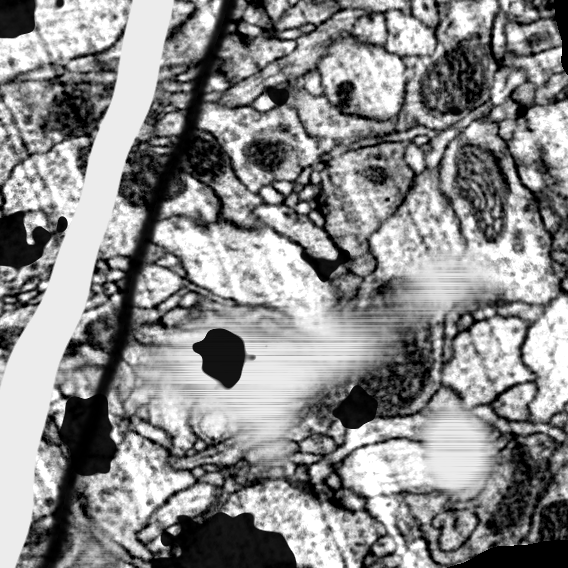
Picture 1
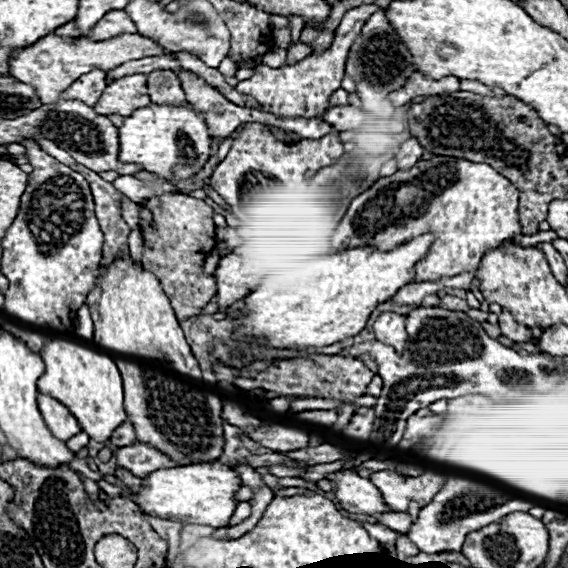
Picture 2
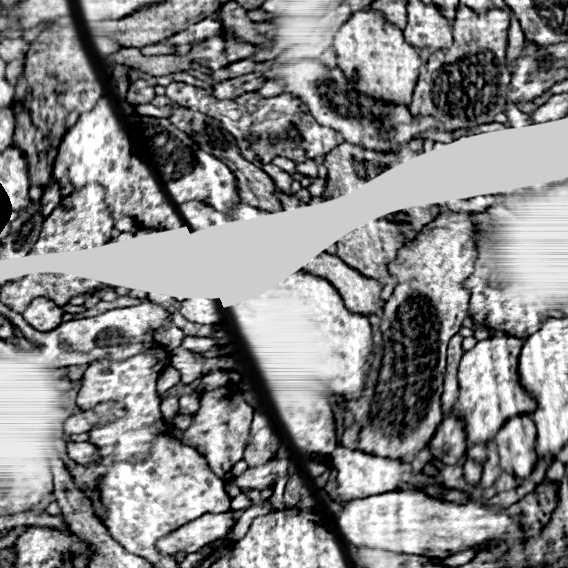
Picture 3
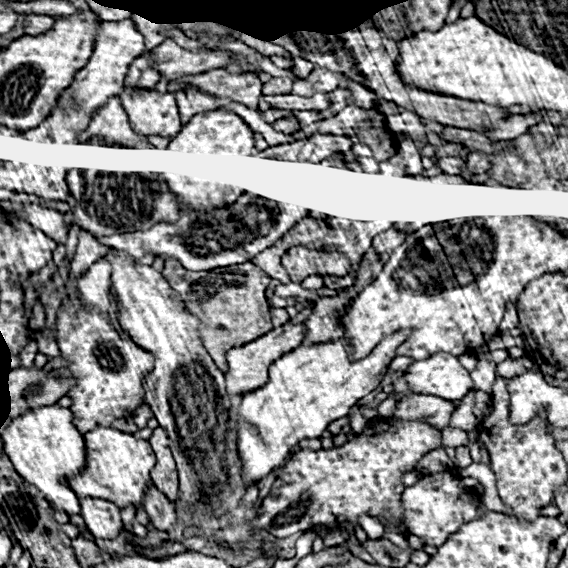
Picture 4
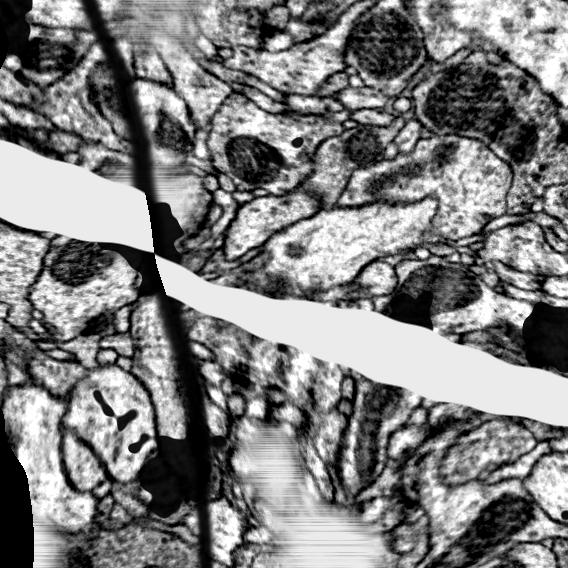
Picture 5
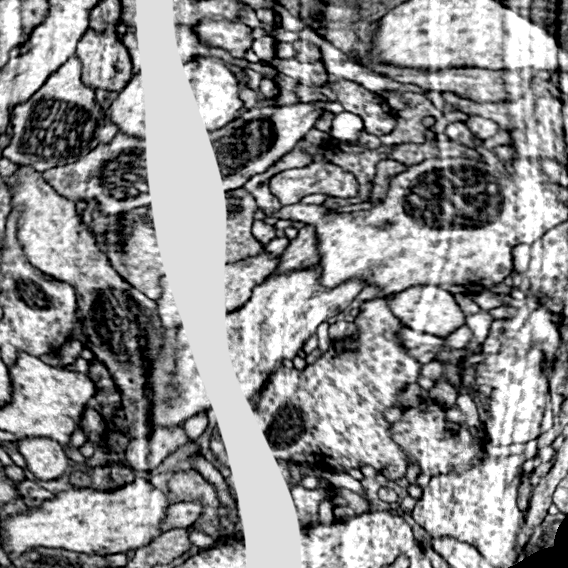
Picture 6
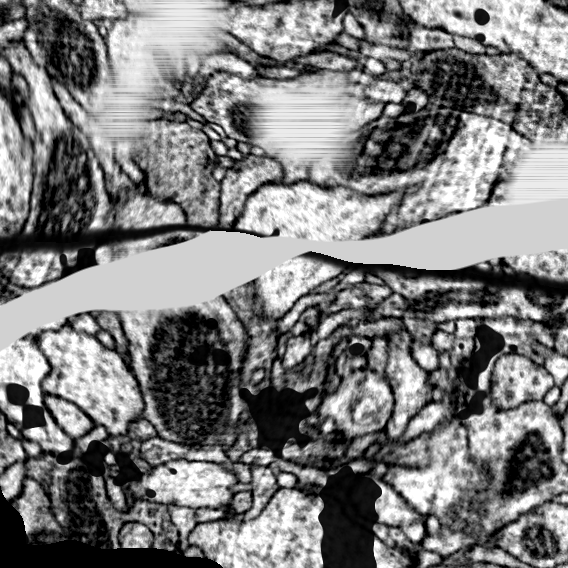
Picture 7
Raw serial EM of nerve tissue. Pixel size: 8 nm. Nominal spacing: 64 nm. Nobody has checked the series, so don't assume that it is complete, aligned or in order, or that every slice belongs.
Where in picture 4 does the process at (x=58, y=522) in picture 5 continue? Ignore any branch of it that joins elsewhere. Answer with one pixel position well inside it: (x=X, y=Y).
(x=44, y=445)

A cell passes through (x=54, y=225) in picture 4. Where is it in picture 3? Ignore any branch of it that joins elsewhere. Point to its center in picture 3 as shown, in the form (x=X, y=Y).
(x=557, y=106)

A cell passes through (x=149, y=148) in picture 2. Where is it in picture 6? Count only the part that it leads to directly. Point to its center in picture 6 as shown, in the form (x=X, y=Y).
(x=202, y=95)

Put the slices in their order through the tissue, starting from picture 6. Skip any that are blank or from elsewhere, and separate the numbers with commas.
6, 4, 3, 1, 7, 2, 5

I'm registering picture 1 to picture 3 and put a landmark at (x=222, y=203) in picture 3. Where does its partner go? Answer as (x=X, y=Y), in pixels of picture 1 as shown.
(x=211, y=233)

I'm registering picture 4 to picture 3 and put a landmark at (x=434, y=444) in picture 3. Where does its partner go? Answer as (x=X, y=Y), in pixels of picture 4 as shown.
(x=178, y=518)

